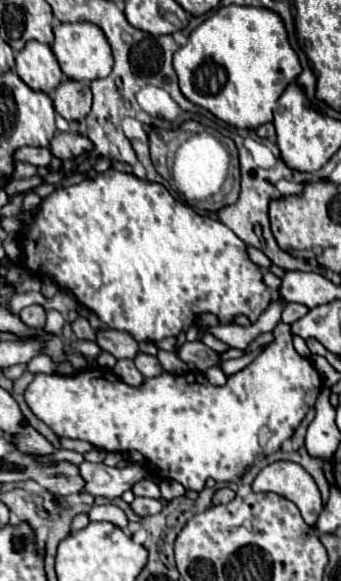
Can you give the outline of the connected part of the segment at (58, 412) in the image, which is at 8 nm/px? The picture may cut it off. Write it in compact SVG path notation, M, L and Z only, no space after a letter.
M277 323L273 337L275 339L267 343L265 349L245 369L227 375L227 383L223 387L211 385L201 371L189 371L183 375L163 371L157 377L145 379L139 387L133 387L115 377L115 373L107 367L91 367L69 377L57 373L35 375L35 379L25 389L25 401L29 409L53 429L55 435L83 439L105 451L139 451L147 461L149 473L153 473L157 479L173 479L185 489L201 493L207 479L215 479L217 483L239 483L257 455L269 455L277 451L285 439L293 437L295 427L299 427L307 411L317 401L323 379L313 363L295 351L291 341L291 325Z

